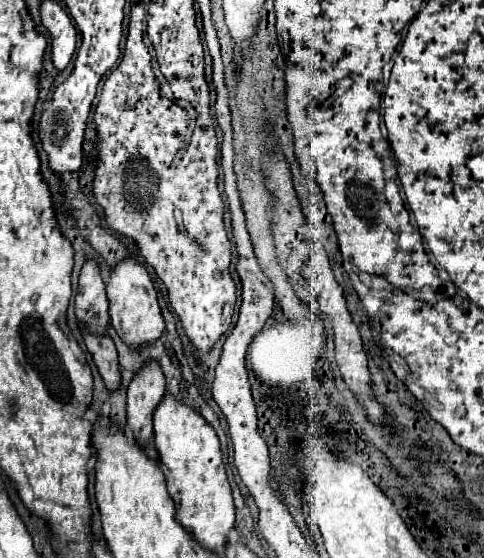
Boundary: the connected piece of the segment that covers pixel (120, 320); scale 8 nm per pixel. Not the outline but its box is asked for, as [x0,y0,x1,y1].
[105,256,165,346]

